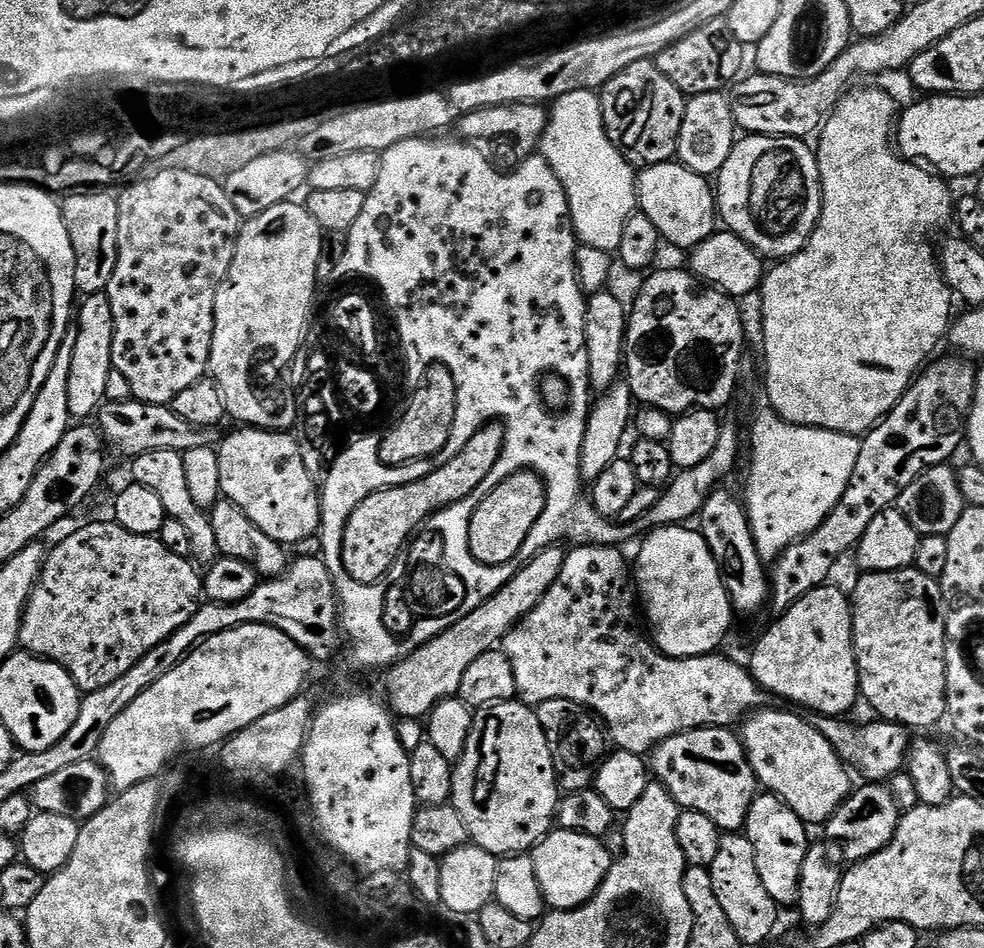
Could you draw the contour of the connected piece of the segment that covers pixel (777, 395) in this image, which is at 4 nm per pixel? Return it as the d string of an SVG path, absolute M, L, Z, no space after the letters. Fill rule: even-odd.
M860 88L849 91L828 119L820 125L818 139L814 144L816 165L820 175L820 217L812 237L798 253L773 263L758 289L760 316L764 319L764 392L768 395L767 407L780 415L787 424L807 428L825 428L831 432L845 432L847 436L859 437L876 427L890 409L900 401L902 394L913 383L914 377L925 367L928 355L939 346L950 331L953 319L953 293L944 283L934 248L924 241L924 236L944 228L954 216L954 195L937 173L919 163L904 159L894 147L894 125L898 119L898 107L884 92L876 88Z

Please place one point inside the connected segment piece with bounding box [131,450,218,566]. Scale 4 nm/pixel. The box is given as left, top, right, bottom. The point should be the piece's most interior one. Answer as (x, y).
(163, 471)

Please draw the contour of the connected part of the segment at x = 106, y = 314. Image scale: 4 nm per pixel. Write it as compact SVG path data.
M104 292L84 296L79 301L74 330L78 334L78 342L74 342L74 358L70 362L66 402L73 418L88 418L91 412L93 415L100 405L105 403L106 378L110 378L110 374L114 370L112 367L114 314L110 310L110 302Z

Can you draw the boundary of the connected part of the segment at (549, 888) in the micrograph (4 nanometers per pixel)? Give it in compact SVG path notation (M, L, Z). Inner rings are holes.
M553 830L531 849L530 855L534 862L534 874L538 874L538 886L544 895L545 905L557 912L569 912L571 908L580 908L596 891L612 868L613 857L604 848L597 837L588 836L585 832L565 832Z

